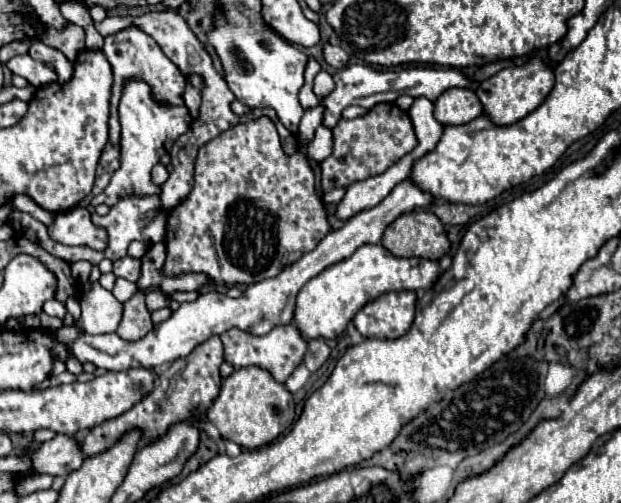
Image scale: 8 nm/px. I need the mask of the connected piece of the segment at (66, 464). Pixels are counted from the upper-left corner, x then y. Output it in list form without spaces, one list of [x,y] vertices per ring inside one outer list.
[[[56,434],[52,440],[40,444],[32,458],[32,474],[52,474],[52,476],[66,476],[78,470],[84,462],[84,454],[76,436]]]

